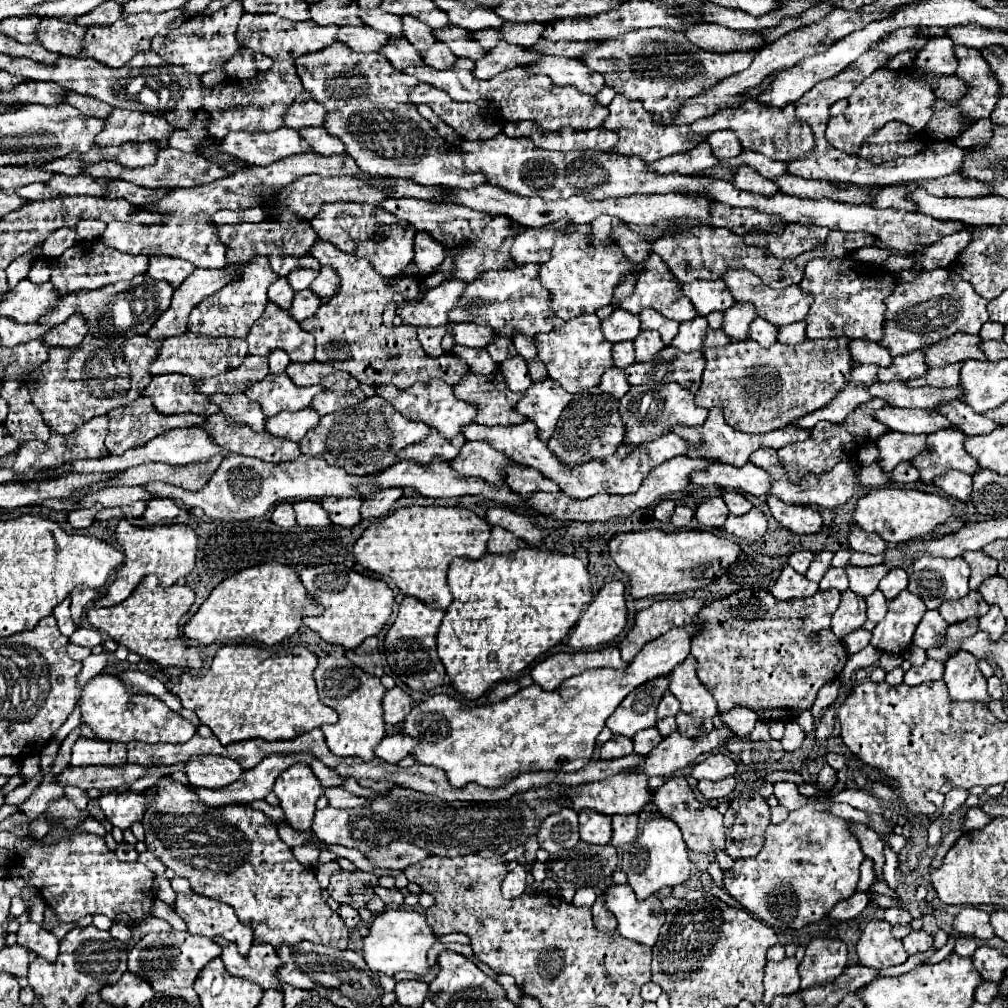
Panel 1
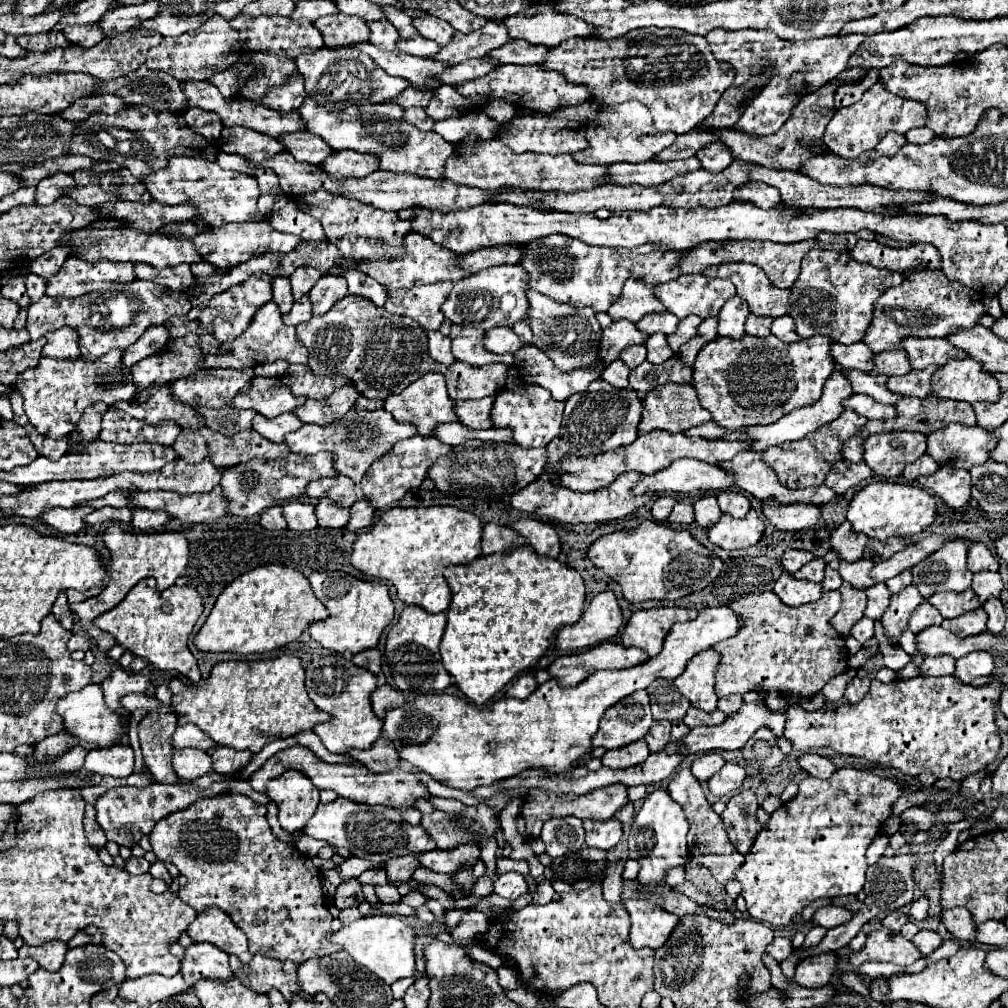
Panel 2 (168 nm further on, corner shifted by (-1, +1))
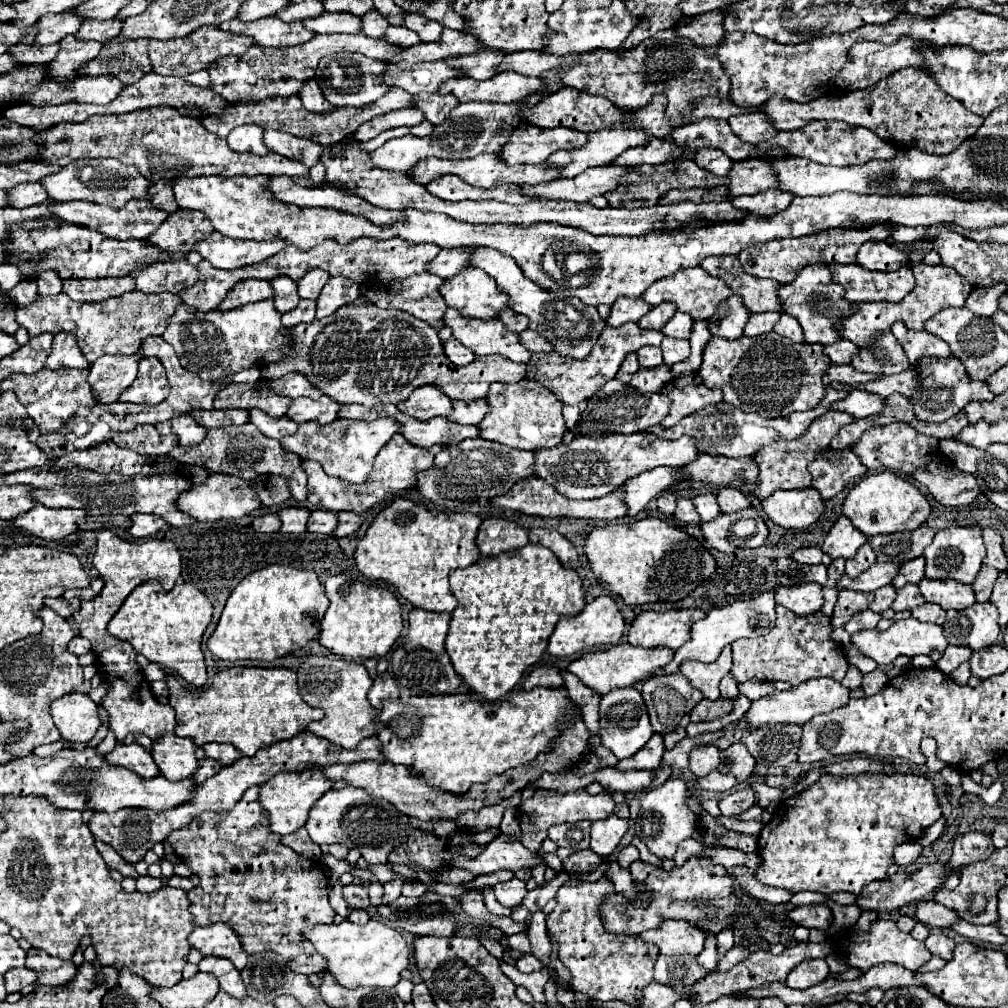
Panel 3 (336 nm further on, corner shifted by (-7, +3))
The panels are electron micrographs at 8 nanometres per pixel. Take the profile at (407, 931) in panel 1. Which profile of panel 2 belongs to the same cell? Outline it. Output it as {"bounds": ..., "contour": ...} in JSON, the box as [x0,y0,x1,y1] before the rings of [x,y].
{"bounds":[329,914,415,984],"contour":[[[375,914],[375,916],[361,918],[349,926],[343,926],[339,932],[333,932],[329,936],[329,942],[343,946],[357,964],[365,966],[385,984],[393,984],[399,978],[415,976],[415,956],[413,956],[415,934],[397,914],[395,916]]]}

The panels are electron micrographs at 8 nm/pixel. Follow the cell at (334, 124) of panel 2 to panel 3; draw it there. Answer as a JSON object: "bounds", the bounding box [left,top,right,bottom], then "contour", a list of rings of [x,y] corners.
{"bounds":[299,80,333,112],"contour":[[[307,80],[303,84],[303,88],[299,92],[299,98],[309,112],[329,112],[329,110],[333,110],[333,106],[323,98],[321,88],[315,80]]]}

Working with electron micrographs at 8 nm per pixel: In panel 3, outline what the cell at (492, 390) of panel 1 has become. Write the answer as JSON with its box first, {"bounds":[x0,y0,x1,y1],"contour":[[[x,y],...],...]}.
{"bounds":[449,398,489,424],"contour":[[[483,398],[473,400],[473,402],[455,400],[453,402],[453,414],[449,416],[449,420],[459,422],[459,424],[481,424],[481,420],[485,418],[487,412],[489,412],[489,404]]]}

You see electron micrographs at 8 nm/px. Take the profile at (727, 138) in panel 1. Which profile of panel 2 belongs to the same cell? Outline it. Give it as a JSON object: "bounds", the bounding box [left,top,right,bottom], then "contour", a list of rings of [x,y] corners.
{"bounds":[695,142,733,174],"contour":[[[713,142],[707,144],[703,150],[699,150],[699,154],[695,154],[701,160],[701,168],[711,172],[711,174],[719,174],[723,172],[727,166],[731,166],[733,158],[727,146],[723,146],[721,142]]]}

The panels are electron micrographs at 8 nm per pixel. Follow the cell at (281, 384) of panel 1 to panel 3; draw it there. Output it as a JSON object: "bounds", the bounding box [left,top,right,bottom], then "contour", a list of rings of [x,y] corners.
{"bounds":[215,378,293,418],"contour":[[[261,378],[259,382],[251,384],[229,384],[227,388],[217,392],[215,398],[215,408],[217,410],[225,410],[225,408],[243,408],[243,410],[251,410],[251,408],[259,408],[263,412],[267,412],[269,416],[281,418],[287,414],[289,404],[293,400],[275,394],[267,380]]]}

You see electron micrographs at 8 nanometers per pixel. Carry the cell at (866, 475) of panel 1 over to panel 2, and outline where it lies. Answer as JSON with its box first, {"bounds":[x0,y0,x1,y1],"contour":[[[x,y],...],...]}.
{"bounds":[825,460,873,494],"contour":[[[837,460],[825,478],[825,486],[829,486],[835,494],[845,494],[849,488],[867,482],[871,476],[873,470],[865,462]]]}

